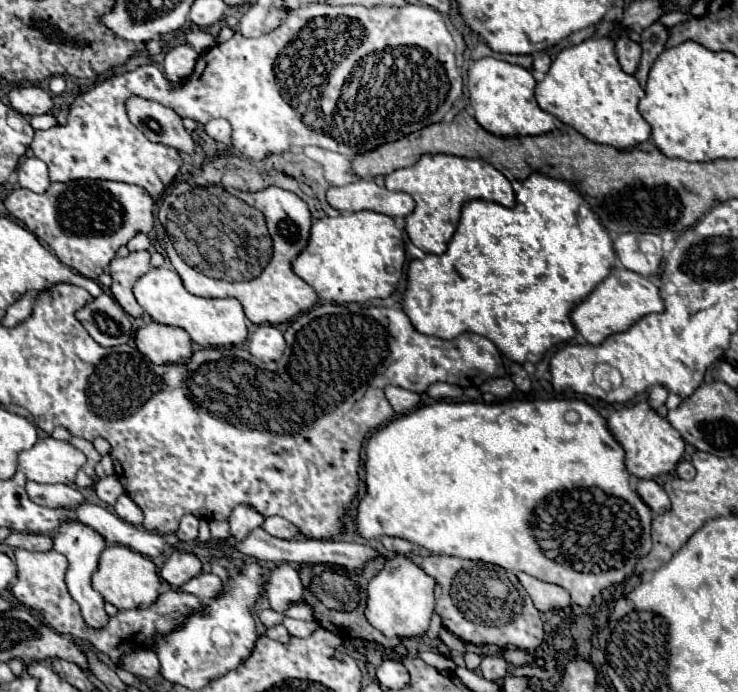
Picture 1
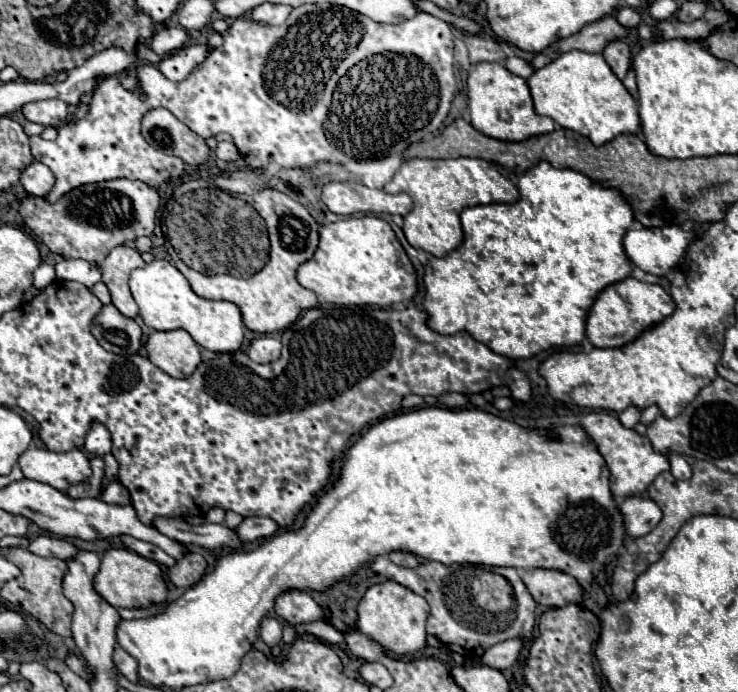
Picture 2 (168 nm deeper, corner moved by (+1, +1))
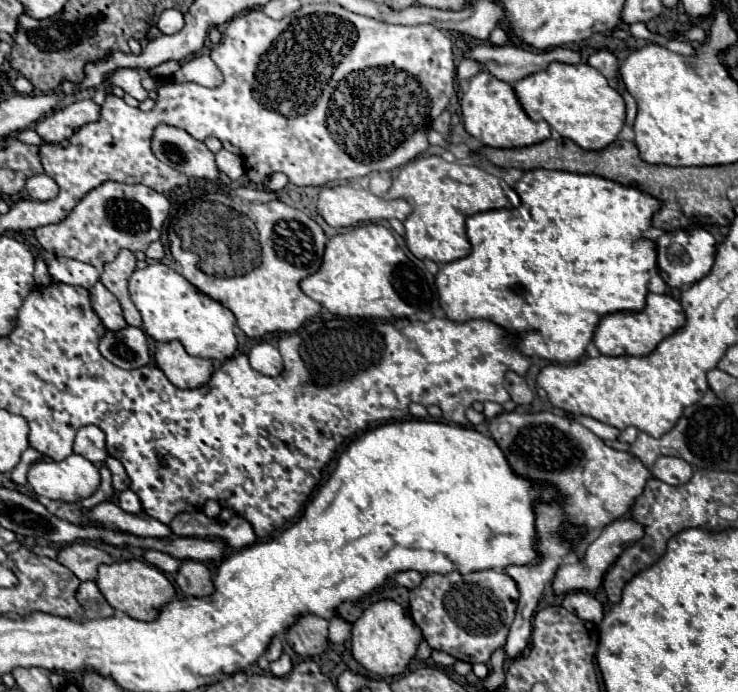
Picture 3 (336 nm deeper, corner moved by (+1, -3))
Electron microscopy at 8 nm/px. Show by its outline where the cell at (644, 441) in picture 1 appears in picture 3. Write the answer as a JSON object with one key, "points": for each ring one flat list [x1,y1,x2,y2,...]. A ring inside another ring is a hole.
{"points":[[548,411,542,413,500,413,490,421,492,439,504,449,508,463,512,469,528,479,546,481,556,485,562,495,568,497,566,503,552,505,536,505,536,531,540,537,540,553,542,561,536,565,524,567,508,567,506,573,518,583,520,601,516,619,510,627,510,635,506,639,504,651,506,659,514,659,520,655,532,635,532,617,536,613,536,605,546,585,552,583,552,577,562,561,570,553,570,543,566,539,558,539,564,533,562,523,568,521,572,525,584,525,588,533,594,529,602,529,608,523,624,517,634,499,644,491,646,481,652,477,652,471,632,453,618,451,606,445,600,437,596,437,582,423,560,417]]}

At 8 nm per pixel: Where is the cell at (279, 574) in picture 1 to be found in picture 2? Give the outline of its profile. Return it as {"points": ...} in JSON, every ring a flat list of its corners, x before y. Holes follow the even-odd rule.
{"points":[[306,591,282,593,276,599,274,609,288,625,312,623,312,621,318,621,318,619,324,617,324,613,320,613,320,605]]}

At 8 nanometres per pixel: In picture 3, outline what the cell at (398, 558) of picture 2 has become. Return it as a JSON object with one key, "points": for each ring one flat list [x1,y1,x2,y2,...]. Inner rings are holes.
{"points":[[398,571,394,575,394,581,400,583,400,585,404,585,406,589,414,589,422,581,422,575,418,571]]}

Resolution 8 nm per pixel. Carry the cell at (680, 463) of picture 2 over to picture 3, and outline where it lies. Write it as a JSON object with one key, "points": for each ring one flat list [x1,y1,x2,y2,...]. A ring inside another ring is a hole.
{"points":[[660,457,654,467,652,473,656,479,670,483,670,485,678,485,678,483,688,483,692,477,692,467,678,457]]}

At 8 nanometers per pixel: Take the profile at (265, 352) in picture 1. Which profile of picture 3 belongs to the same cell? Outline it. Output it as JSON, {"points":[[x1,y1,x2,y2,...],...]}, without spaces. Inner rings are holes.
{"points":[[258,343,250,349,248,353,248,359,250,359,250,365,262,373,262,375,278,375,282,371,282,357,280,357,280,351,276,347,272,347,270,343]]}

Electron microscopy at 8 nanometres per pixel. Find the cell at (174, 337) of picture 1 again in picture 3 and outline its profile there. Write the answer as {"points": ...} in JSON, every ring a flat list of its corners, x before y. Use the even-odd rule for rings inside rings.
{"points":[[180,341,160,343,156,347,154,361,172,381,172,385,180,389,194,389,196,385,204,385,204,381,208,381,212,375,212,361,188,355]]}

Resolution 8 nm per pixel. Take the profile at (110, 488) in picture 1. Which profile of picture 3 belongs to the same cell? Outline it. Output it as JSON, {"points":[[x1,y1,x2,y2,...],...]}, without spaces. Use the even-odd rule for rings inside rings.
{"points":[[130,489,118,493,118,507,126,513,140,513,142,507,140,507,140,499,136,497,136,493,132,493]]}

